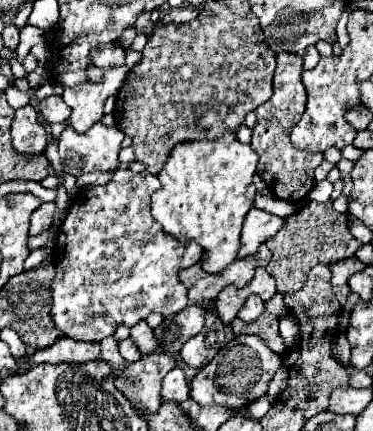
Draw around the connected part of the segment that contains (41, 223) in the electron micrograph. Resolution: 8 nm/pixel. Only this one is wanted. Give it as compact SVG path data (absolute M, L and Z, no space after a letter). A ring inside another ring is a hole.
M42 203L30 217L30 237L40 235L42 231L46 231L52 225L52 217L54 217L54 203Z

